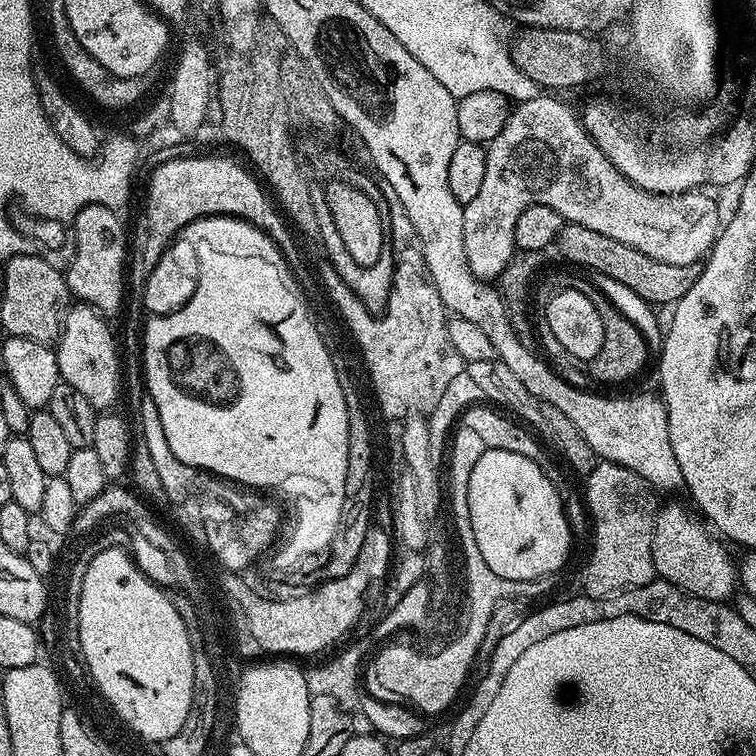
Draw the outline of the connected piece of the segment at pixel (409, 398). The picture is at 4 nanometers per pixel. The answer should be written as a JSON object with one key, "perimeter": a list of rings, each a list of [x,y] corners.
{"perimeter":[[[385,185],[383,191],[388,204],[390,246],[397,257],[396,273],[390,282],[392,293],[388,296],[388,309],[384,316],[366,310],[358,292],[347,284],[348,280],[336,268],[326,270],[330,278],[328,288],[336,304],[343,309],[344,316],[348,316],[348,324],[355,329],[367,353],[384,408],[395,416],[404,414],[408,418],[420,418],[438,406],[446,385],[466,371],[466,362],[454,348],[454,342],[450,342],[450,313],[429,274],[417,228],[393,188]]]}

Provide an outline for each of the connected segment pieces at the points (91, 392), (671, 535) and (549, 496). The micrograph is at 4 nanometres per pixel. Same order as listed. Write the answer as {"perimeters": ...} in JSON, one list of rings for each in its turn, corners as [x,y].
{"perimeters":[[[[83,302],[77,303],[65,314],[64,329],[54,348],[61,381],[74,386],[74,390],[81,392],[86,402],[97,410],[115,409],[112,407],[120,396],[120,356],[108,324],[96,309]]],[[[668,504],[660,513],[657,511],[652,525],[652,565],[659,579],[670,582],[683,592],[689,592],[691,596],[727,601],[727,596],[738,588],[734,562],[732,564],[728,558],[723,548],[725,545],[697,520],[678,504]]],[[[487,449],[478,458],[470,474],[468,505],[470,506],[470,526],[474,530],[474,542],[486,558],[486,566],[502,578],[511,580],[536,580],[539,576],[552,576],[564,564],[572,536],[568,533],[568,516],[564,504],[556,493],[554,485],[548,481],[546,473],[537,461],[522,454],[510,454],[510,450]]]]}

